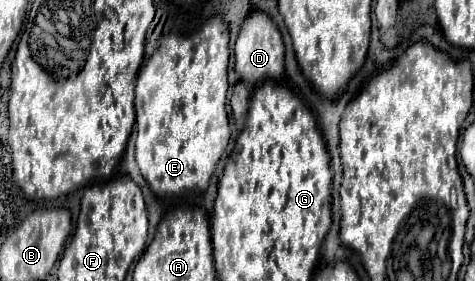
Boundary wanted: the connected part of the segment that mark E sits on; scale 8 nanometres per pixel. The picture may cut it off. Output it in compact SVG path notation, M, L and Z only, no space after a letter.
M211 17L197 33L181 35L169 33L163 37L159 49L147 59L137 75L135 89L135 115L137 115L137 141L135 155L141 175L149 189L159 199L171 199L185 191L207 191L211 175L229 143L227 119L227 63L229 63L229 29L221 17Z

